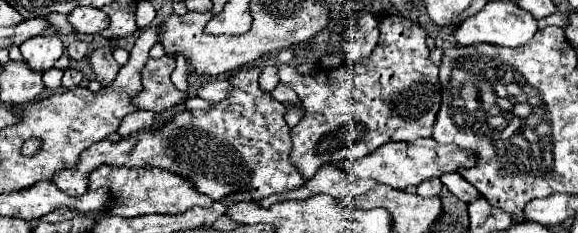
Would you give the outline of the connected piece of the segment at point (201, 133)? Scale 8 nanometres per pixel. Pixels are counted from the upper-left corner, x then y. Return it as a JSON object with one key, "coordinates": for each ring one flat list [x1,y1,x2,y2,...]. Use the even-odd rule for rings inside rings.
{"coordinates":[[247,67,237,71,235,75,229,77,229,83,233,85,231,93,223,101,215,103,211,109,177,113,171,121,163,123,161,127,149,129,149,133,133,133,133,137,125,137,119,143,111,143,107,139,99,141,97,145,91,145,89,149,85,149,85,153,81,153,81,161,77,161,73,169,89,169,89,173,99,165,169,169,171,173,179,173,185,179,189,179,189,183,197,191,209,195,213,201,219,201,227,195,241,191,247,191,255,201,259,201,273,193,299,189,305,183,305,179,297,171,297,167,289,161,291,137,287,131,287,123,283,119,285,105,275,101,259,87,259,75,261,75,259,67]]}

